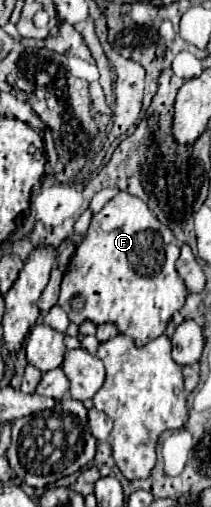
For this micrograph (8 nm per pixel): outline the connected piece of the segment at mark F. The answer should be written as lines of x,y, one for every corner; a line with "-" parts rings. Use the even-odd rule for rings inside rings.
120,191
102,211
94,213
88,235
76,247
64,273
58,305
76,325
82,321
114,323
118,333
134,339
136,347
144,347
164,333
172,313
186,301
188,291
174,267
178,255
180,247
172,231
156,219
142,199
-
74,295
86,299
82,311
70,309
70,297

